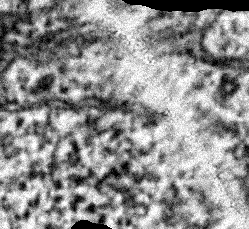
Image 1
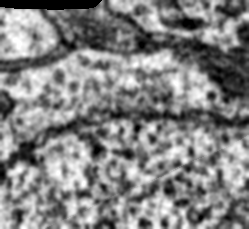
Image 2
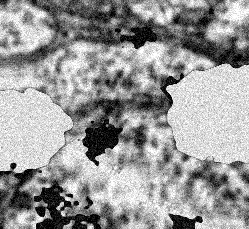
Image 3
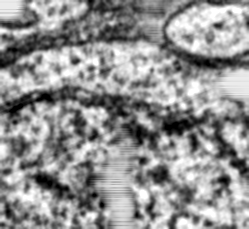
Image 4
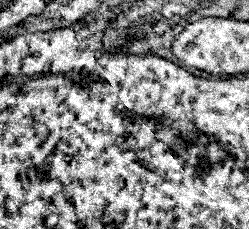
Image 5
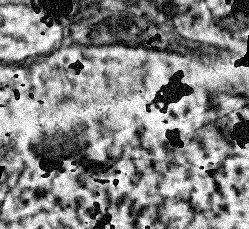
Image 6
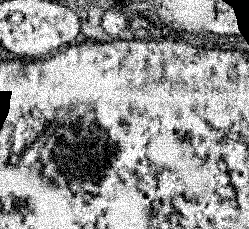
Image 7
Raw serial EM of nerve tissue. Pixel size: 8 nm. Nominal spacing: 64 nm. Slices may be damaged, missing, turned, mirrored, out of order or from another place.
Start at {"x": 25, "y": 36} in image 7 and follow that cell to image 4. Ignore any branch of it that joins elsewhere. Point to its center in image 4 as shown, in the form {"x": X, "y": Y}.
{"x": 206, "y": 31}

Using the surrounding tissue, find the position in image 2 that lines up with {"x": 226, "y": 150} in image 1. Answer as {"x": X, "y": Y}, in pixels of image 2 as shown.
{"x": 0, "y": 150}

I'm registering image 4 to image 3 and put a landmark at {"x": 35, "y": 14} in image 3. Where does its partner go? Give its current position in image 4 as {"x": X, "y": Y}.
{"x": 191, "y": 15}

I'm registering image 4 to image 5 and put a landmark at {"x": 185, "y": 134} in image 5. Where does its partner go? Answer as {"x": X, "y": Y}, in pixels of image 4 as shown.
{"x": 175, "y": 118}

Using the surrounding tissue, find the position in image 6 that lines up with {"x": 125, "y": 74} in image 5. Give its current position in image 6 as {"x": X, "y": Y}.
{"x": 106, "y": 63}

